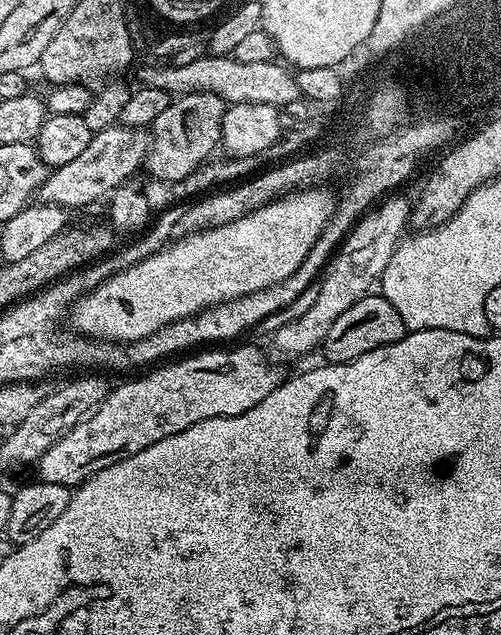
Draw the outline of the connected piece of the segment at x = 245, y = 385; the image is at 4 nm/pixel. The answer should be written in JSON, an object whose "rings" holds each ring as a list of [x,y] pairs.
{"rings":[[[239,344],[196,350],[137,375],[137,380],[128,380],[117,388],[115,385],[86,422],[78,422],[40,456],[39,479],[79,486],[98,470],[114,466],[138,450],[194,426],[194,422],[246,414],[250,406],[258,406],[270,390],[280,385],[282,373],[264,357],[262,349]]]}

